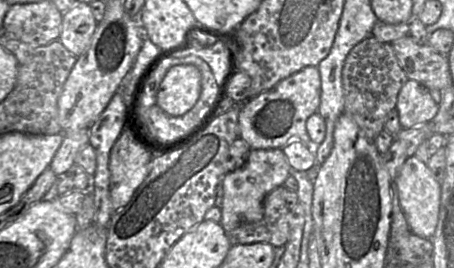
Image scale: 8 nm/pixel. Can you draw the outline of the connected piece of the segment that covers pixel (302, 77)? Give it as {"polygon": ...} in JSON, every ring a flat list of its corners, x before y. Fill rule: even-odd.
{"polygon":[[307,66,291,76,281,80,270,90,264,91,242,104,239,113,240,138,245,140,252,149,282,149,292,140,300,140,316,156,318,144,314,143,306,130,306,121,317,113,321,99,321,77,315,66]]}

